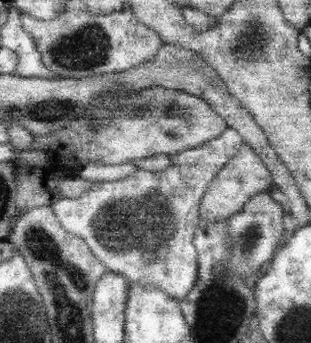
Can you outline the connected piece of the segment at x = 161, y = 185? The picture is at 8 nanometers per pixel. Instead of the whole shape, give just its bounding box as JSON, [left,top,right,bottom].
[53,126,244,299]

